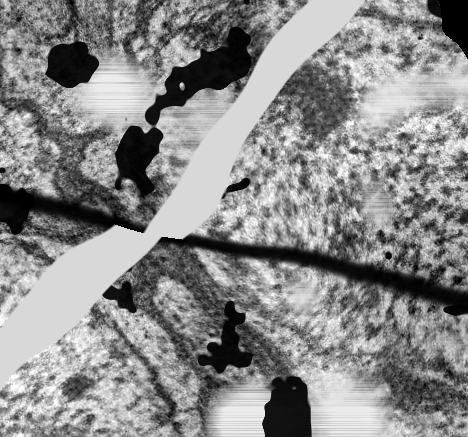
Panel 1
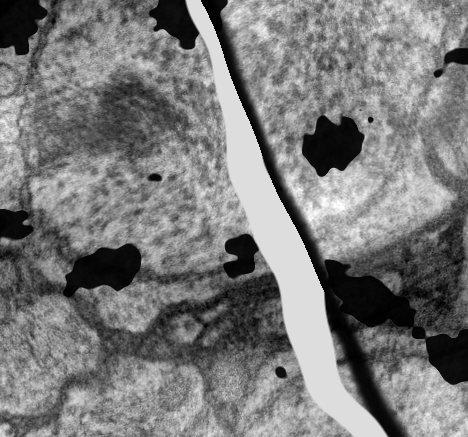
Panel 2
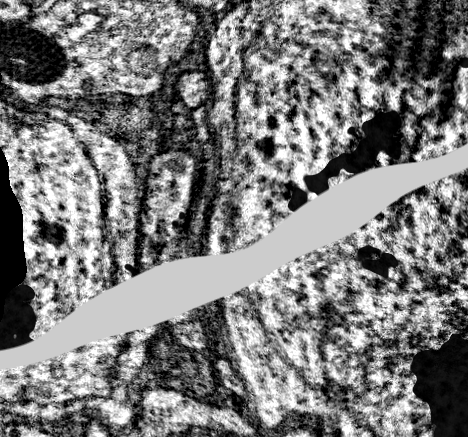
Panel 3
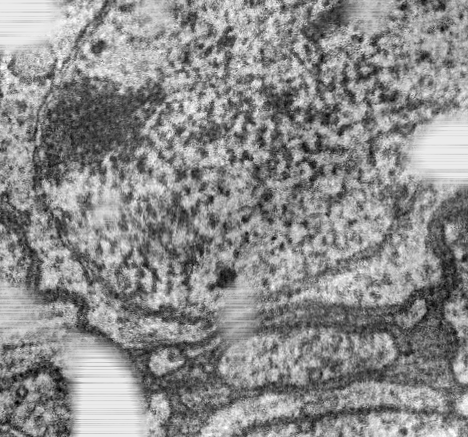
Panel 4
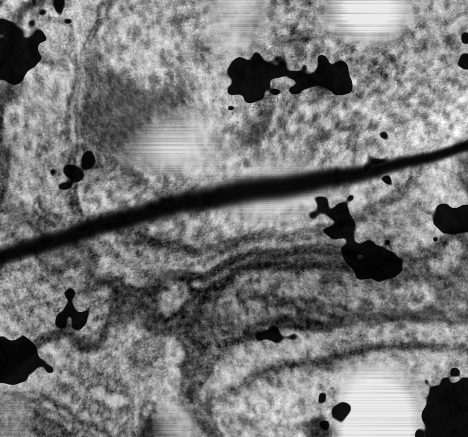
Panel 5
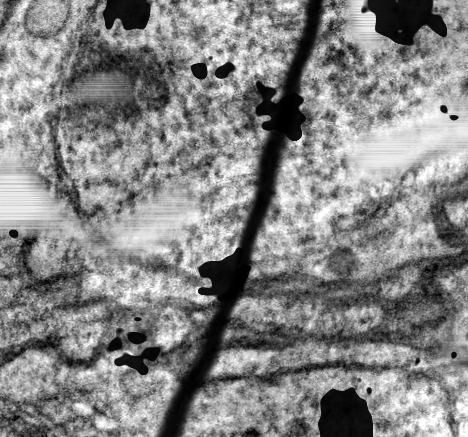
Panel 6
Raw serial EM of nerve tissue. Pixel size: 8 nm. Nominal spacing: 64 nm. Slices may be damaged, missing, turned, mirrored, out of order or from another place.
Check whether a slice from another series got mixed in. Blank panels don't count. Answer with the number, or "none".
none

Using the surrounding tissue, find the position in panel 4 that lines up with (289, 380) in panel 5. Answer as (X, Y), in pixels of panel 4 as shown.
(260, 436)

